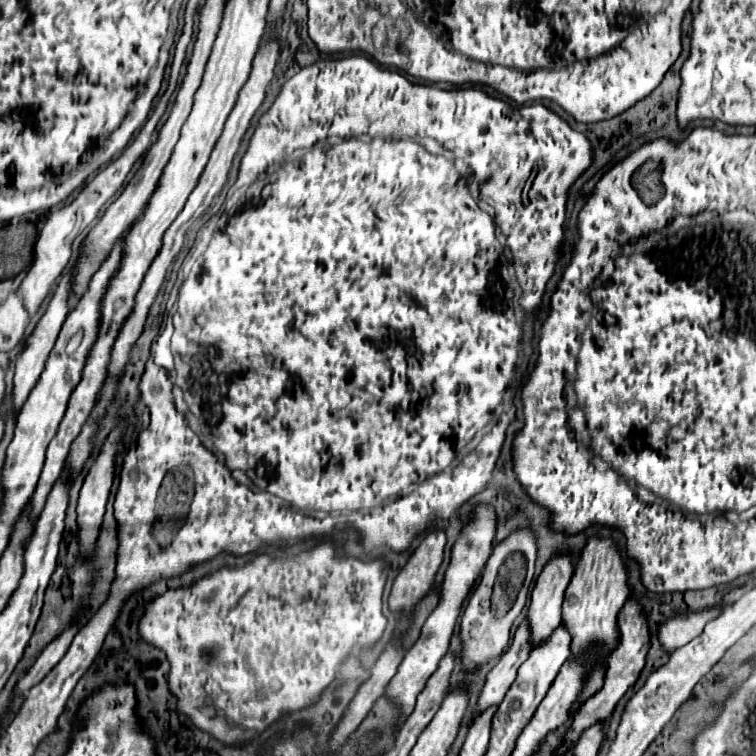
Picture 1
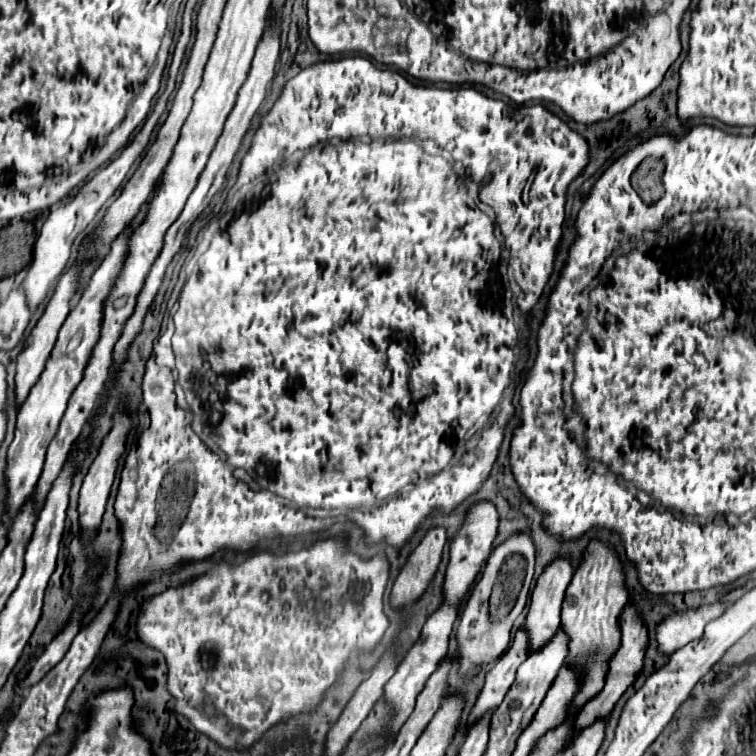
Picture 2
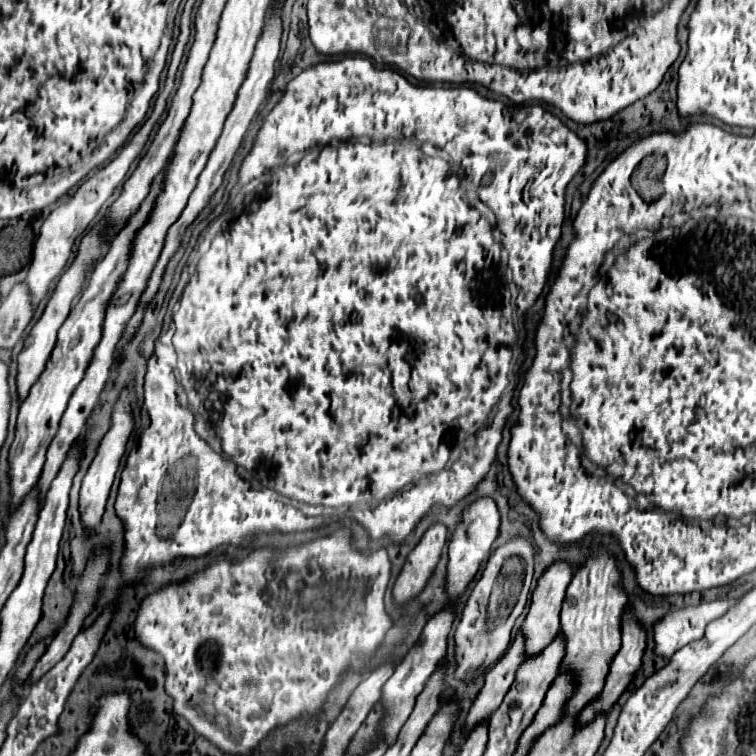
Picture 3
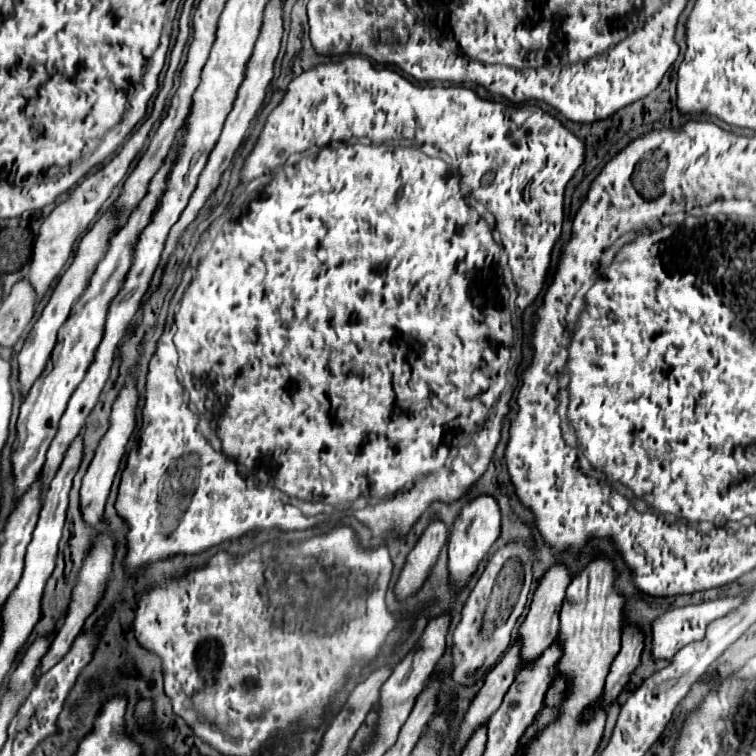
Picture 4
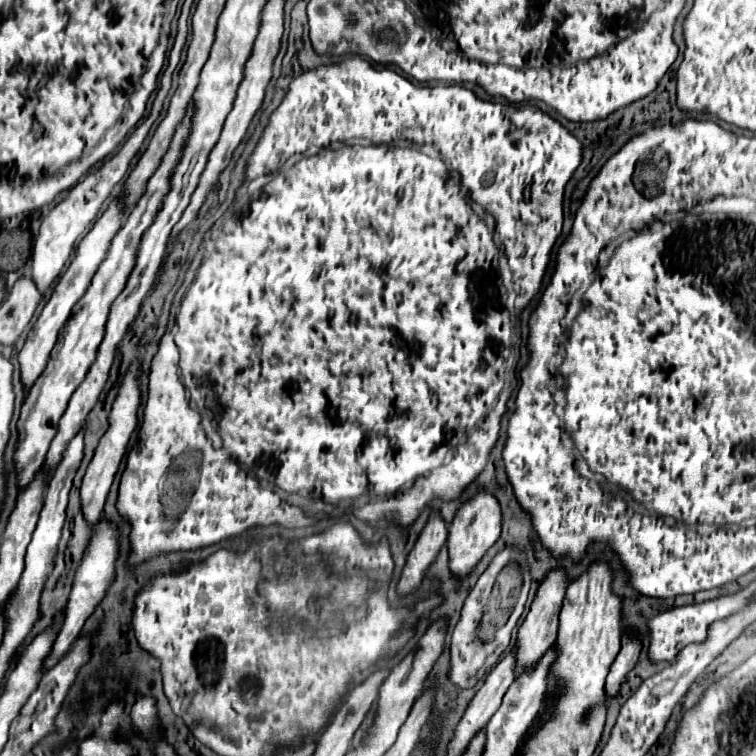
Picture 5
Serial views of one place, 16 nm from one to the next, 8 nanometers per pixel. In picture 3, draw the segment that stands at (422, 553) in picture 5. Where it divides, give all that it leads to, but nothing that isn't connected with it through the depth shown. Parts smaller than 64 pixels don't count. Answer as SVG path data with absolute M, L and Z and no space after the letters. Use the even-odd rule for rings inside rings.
M432 524L416 548L408 554L406 564L394 584L394 600L406 602L408 598L414 598L430 578L440 552L448 540L448 530L442 524Z

